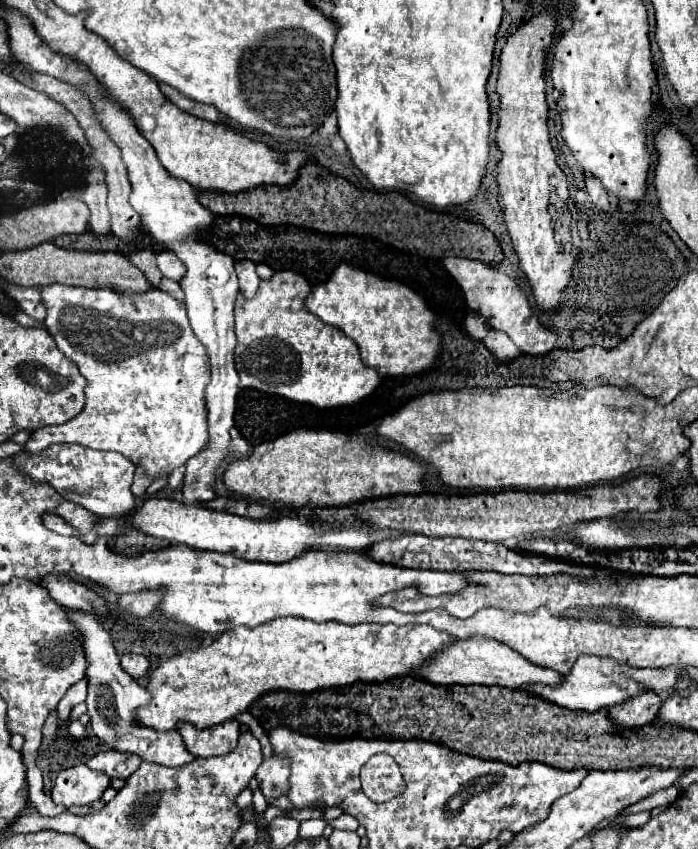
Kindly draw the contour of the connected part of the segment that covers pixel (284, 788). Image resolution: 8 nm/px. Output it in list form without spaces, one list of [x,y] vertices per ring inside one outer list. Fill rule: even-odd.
[[[271,755],[271,759],[263,759],[263,769],[255,773],[255,779],[259,781],[263,795],[267,799],[267,805],[273,805],[273,799],[279,795],[287,795],[289,791],[289,765],[285,757]]]

